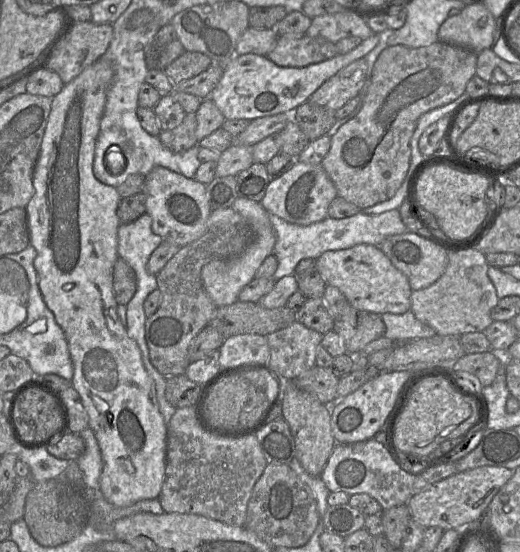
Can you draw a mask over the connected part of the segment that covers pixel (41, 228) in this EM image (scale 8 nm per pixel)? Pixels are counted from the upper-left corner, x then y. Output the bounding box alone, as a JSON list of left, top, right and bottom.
[25,60,167,507]

